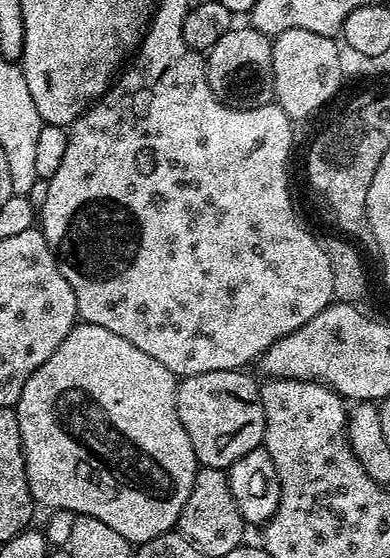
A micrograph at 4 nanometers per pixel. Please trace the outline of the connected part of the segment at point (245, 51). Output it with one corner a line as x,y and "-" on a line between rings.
234,27
229,29
227,35
223,35
223,39
219,39
219,43
215,43
215,47
211,47
207,51
205,62
205,74
211,83
211,91
220,101
224,101
232,109
254,109
270,104
274,100
273,42
266,33
260,33
252,27
244,28

